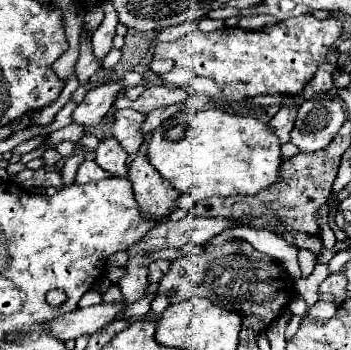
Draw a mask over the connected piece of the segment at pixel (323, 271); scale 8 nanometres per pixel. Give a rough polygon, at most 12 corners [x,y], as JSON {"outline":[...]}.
{"outline":[[315,266],[309,278],[295,282],[308,309],[319,300],[319,285],[330,275]]}

